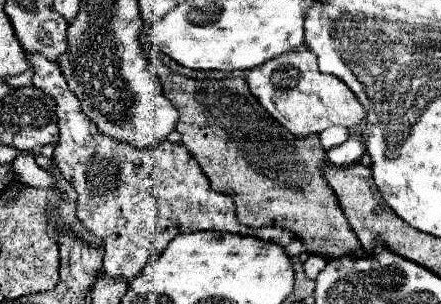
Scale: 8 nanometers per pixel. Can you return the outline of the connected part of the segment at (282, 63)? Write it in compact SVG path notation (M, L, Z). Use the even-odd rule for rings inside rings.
M309 50L287 52L253 68L247 76L247 84L259 104L295 136L319 134L335 124L351 128L361 124L367 116L361 102L339 78L317 70L317 60Z

